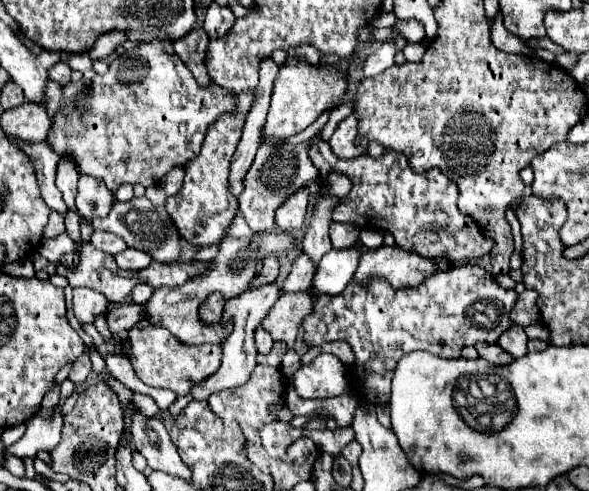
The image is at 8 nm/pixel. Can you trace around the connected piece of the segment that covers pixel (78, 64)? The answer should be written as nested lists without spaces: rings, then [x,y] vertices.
[[[88,53],[72,55],[72,57],[68,59],[68,65],[70,65],[72,69],[82,71],[82,73],[84,73],[84,83],[86,83],[86,87],[90,87],[92,79],[96,77],[96,71],[92,69],[92,59],[90,59],[90,55],[88,55]]]

